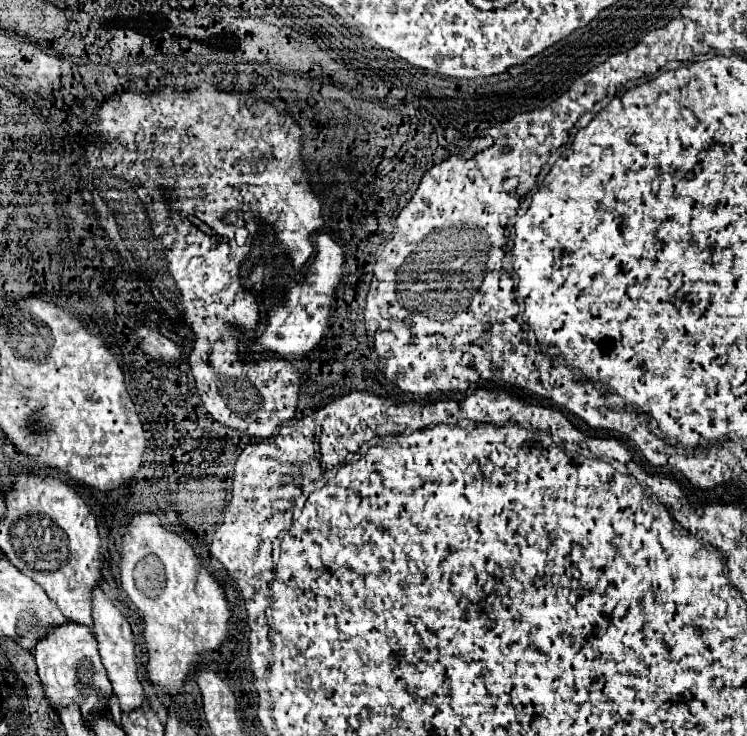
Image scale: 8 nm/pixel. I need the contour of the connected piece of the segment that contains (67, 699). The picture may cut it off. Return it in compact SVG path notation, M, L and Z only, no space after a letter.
M66 621L62 625L56 625L54 629L48 629L48 633L36 643L34 657L46 699L52 707L70 705L72 701L76 701L80 703L84 719L90 713L98 713L104 709L104 705L90 705L90 703L108 703L112 685L100 661L96 649L96 637L86 625L76 621Z

